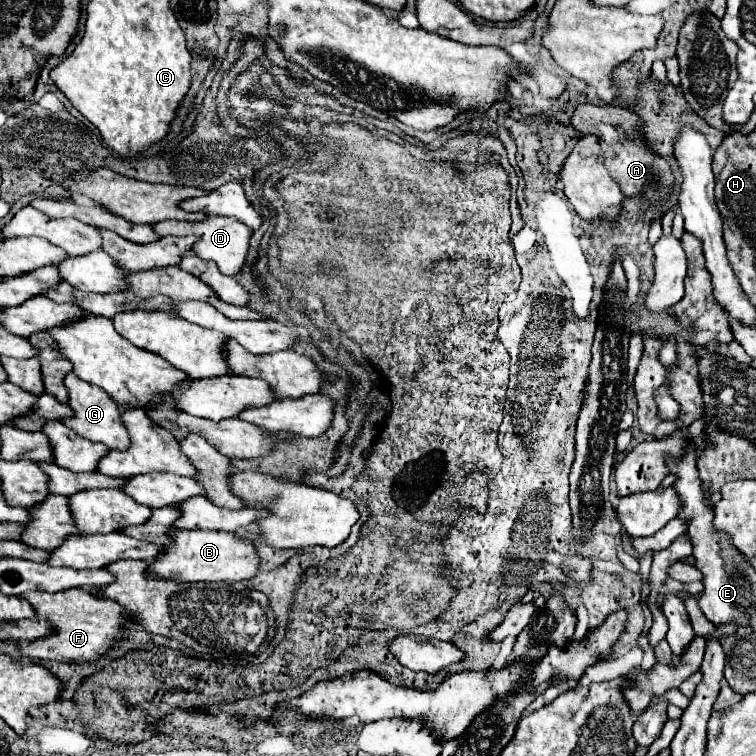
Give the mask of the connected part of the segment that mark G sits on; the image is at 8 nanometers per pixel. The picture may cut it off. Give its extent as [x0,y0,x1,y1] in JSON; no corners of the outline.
[61,373,129,449]

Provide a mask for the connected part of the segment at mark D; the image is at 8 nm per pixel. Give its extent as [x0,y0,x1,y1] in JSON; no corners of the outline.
[153,215,251,277]

